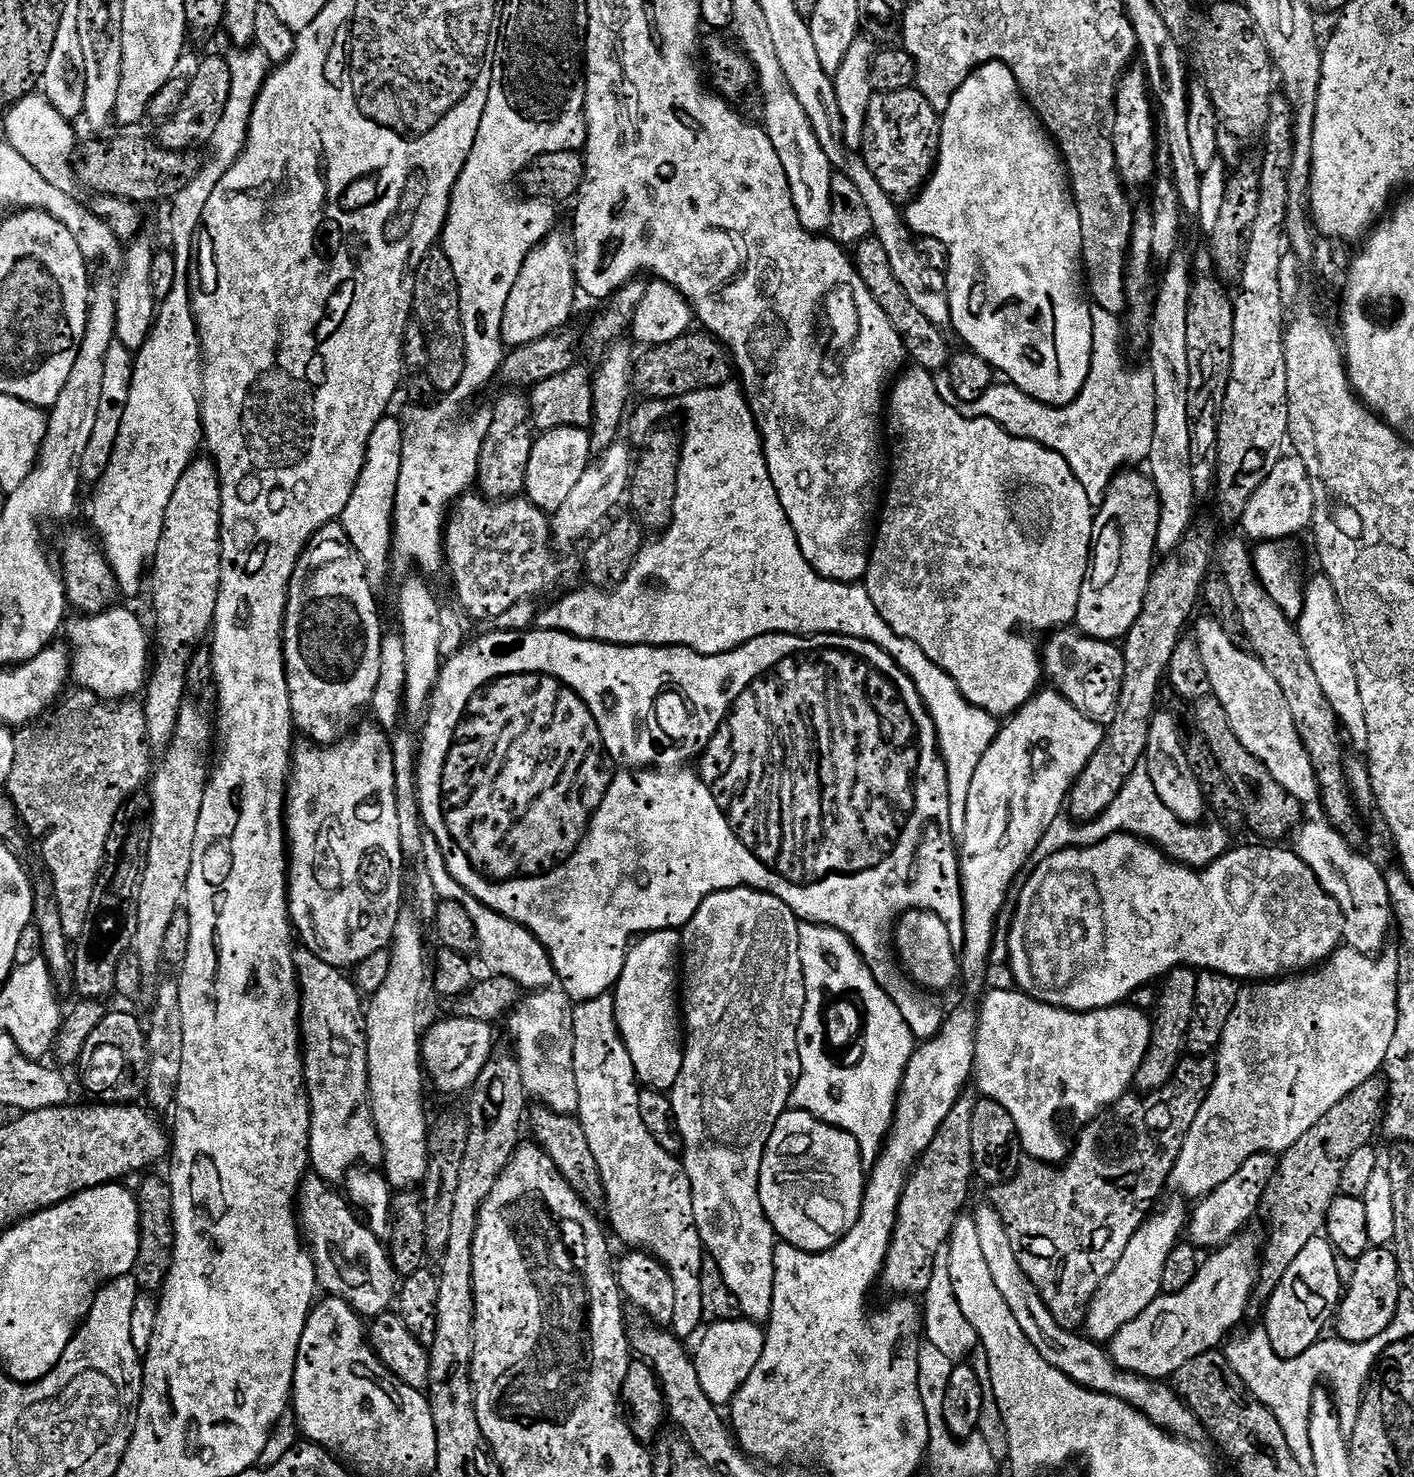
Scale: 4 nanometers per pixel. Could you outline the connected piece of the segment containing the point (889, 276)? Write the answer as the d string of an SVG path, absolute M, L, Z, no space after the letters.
M875 234L869 236L861 244L855 245L854 263L862 282L866 282L866 290L870 290L870 294L874 294L874 302L878 302L878 306L882 306L886 318L890 318L894 330L898 330L898 334L903 338L907 357L917 367L931 372L943 371L947 367L950 355L950 347L948 348L944 338L945 333L943 329L936 328L934 322L930 322L930 318L926 318L926 314L922 314L922 310L918 310L918 306L914 306L914 302L910 302L910 294L906 294L906 290L902 290L898 278L894 278L894 266L890 266L886 246L882 246L882 242Z

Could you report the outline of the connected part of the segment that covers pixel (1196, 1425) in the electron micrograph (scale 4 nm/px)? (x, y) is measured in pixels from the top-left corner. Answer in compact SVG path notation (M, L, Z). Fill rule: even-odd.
M984 1202L984 1205L974 1211L972 1217L978 1229L978 1242L981 1243L986 1266L989 1267L990 1275L993 1276L1002 1298L1006 1298L1010 1314L1014 1314L1018 1326L1022 1326L1022 1334L1030 1338L1030 1346L1034 1346L1034 1350L1038 1350L1038 1354L1042 1354L1042 1358L1046 1358L1046 1362L1050 1362L1054 1370L1062 1370L1062 1374L1078 1382L1078 1386L1126 1402L1165 1432L1173 1433L1189 1442L1199 1441L1199 1436L1202 1436L1200 1419L1184 1405L1183 1400L1177 1396L1175 1387L1158 1380L1145 1380L1143 1376L1122 1370L1110 1359L1105 1349L1104 1352L1100 1349L1103 1347L1097 1341L1079 1331L1058 1326L1054 1314L1050 1314L1038 1290L1034 1288L1034 1283L1030 1282L1030 1278L1018 1264L1018 1259L1014 1258L1009 1235L1006 1234L1006 1228L996 1208Z

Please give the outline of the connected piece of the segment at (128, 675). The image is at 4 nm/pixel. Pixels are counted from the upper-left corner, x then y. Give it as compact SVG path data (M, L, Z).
M113 606L106 612L96 616L81 615L80 620L69 619L66 624L68 632L67 643L70 645L70 672L80 684L81 689L92 692L101 700L109 702L124 702L136 691L139 693L145 687L146 677L150 672L150 638L144 634L144 626L139 618L128 608Z

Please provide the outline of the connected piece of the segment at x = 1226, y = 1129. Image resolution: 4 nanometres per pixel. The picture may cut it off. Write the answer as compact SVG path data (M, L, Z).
M1341 946L1315 970L1292 974L1287 978L1276 978L1271 982L1252 982L1241 987L1238 1002L1234 1002L1234 1014L1230 1014L1230 1022L1226 1022L1224 1038L1220 1041L1218 1055L1215 1057L1216 1081L1209 1090L1208 1097L1201 1102L1198 1114L1188 1131L1188 1137L1184 1139L1184 1145L1178 1154L1178 1162L1170 1177L1171 1187L1180 1188L1184 1196L1205 1197L1216 1187L1222 1186L1248 1158L1264 1153L1282 1154L1290 1146L1294 1146L1294 1142L1298 1142L1298 1138L1302 1138L1302 1134L1306 1134L1306 1130L1310 1130L1310 1126L1314 1126L1314 1122L1318 1122L1322 1114L1326 1114L1326 1110L1338 1106L1338 1102L1342 1102L1342 1098L1346 1098L1350 1090L1358 1090L1362 1082L1366 1082L1383 1069L1386 1050L1390 1050L1390 1042L1394 1039L1394 1026L1398 1026L1398 990L1396 989L1398 966L1395 955L1384 955L1375 956Z

